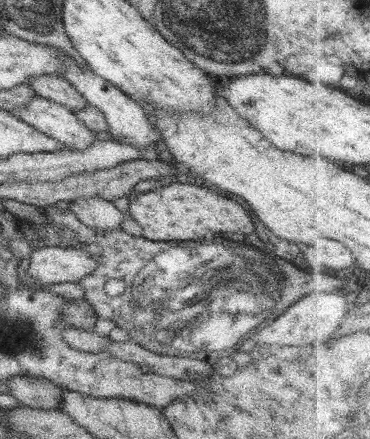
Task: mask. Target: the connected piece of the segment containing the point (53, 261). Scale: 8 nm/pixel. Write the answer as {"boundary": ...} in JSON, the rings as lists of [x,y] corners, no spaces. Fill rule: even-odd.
{"boundary":[[[45,246],[33,250],[30,258],[27,273],[39,286],[79,283],[98,267],[98,262],[86,250],[76,247],[65,250],[59,246]]]}

